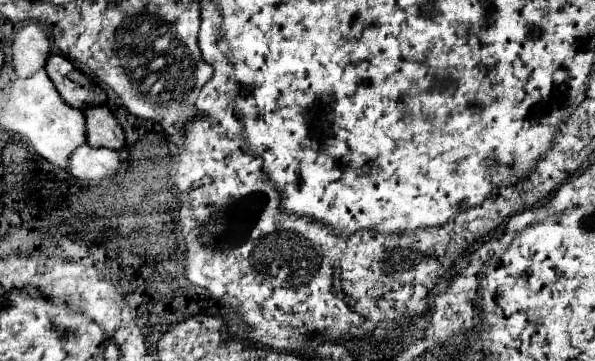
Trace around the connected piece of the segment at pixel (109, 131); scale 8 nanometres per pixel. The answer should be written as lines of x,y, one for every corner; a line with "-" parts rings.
94,106
86,112
88,144
92,148
114,148
120,150
126,142
124,130
118,124
118,118
106,106

